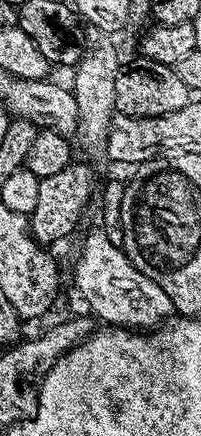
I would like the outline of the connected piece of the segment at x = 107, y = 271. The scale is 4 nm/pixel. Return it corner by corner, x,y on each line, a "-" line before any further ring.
101,227
91,230
89,238
81,245
81,258
77,261
77,289
89,304
88,312
109,327
153,331
168,322
175,313
167,291
163,291
155,279
147,279
147,275
131,263
124,248
111,243

